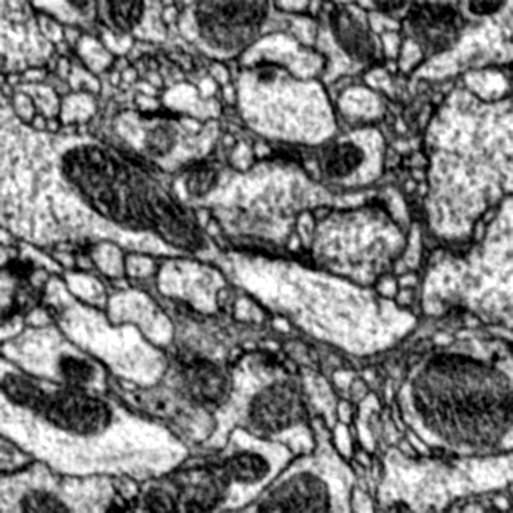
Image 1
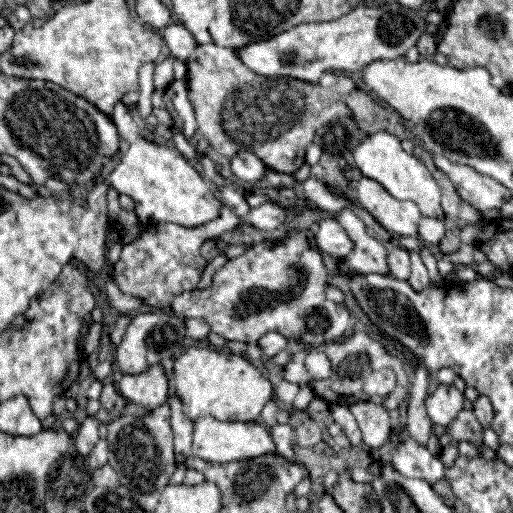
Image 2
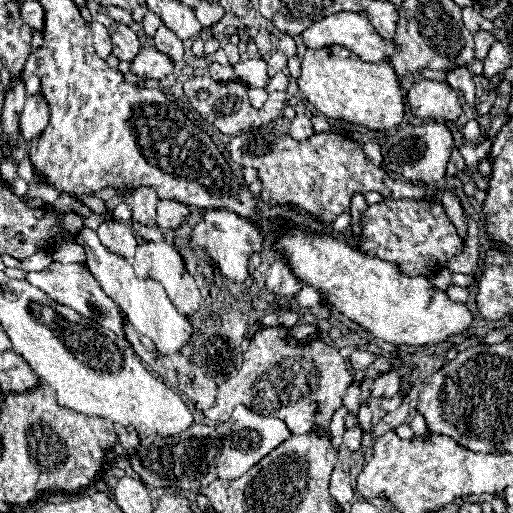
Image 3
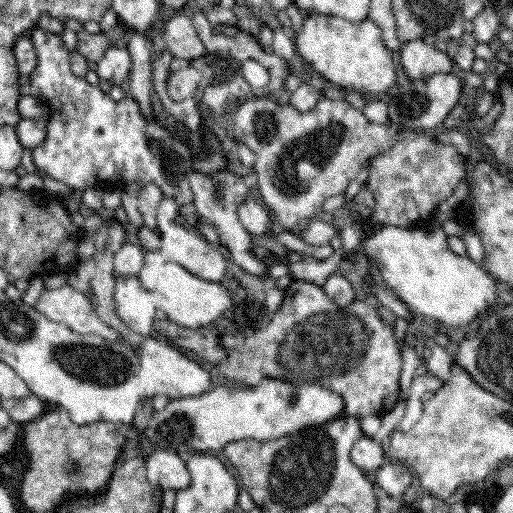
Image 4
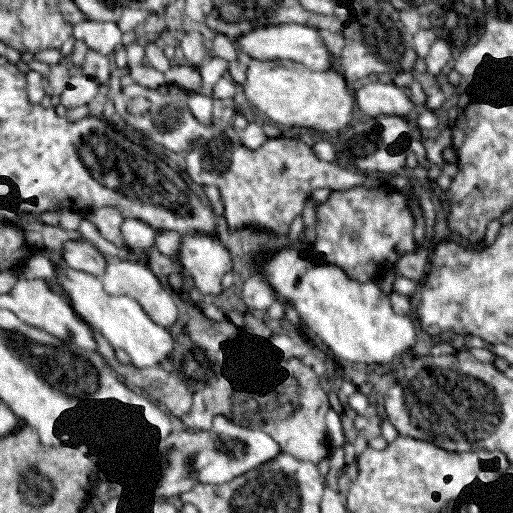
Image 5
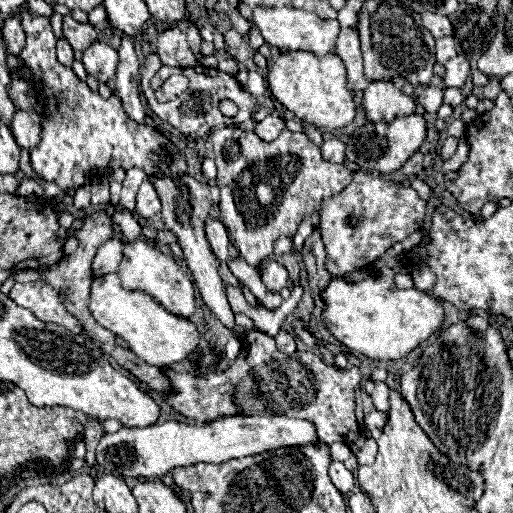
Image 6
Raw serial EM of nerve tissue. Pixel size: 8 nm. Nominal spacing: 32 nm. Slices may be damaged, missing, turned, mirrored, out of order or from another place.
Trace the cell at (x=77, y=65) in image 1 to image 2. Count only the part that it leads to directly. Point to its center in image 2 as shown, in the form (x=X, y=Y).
(x=419, y=426)

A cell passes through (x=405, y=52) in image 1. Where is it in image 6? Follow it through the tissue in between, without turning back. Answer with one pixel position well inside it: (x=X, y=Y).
(x=458, y=70)

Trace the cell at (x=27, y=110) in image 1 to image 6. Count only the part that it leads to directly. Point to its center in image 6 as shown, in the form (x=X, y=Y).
(x=65, y=55)

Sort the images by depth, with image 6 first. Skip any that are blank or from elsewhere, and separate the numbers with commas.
6, 4, 2, 5, 3, 1

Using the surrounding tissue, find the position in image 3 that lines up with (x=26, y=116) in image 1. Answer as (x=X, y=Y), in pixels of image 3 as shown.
(x=102, y=47)

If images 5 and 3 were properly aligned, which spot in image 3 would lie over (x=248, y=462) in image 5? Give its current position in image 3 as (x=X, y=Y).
(x=262, y=451)

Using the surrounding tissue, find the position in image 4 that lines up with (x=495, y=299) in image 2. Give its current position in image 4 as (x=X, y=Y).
(x=66, y=167)

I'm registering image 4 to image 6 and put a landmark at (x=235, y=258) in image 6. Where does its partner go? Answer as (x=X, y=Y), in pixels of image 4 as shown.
(x=272, y=229)

